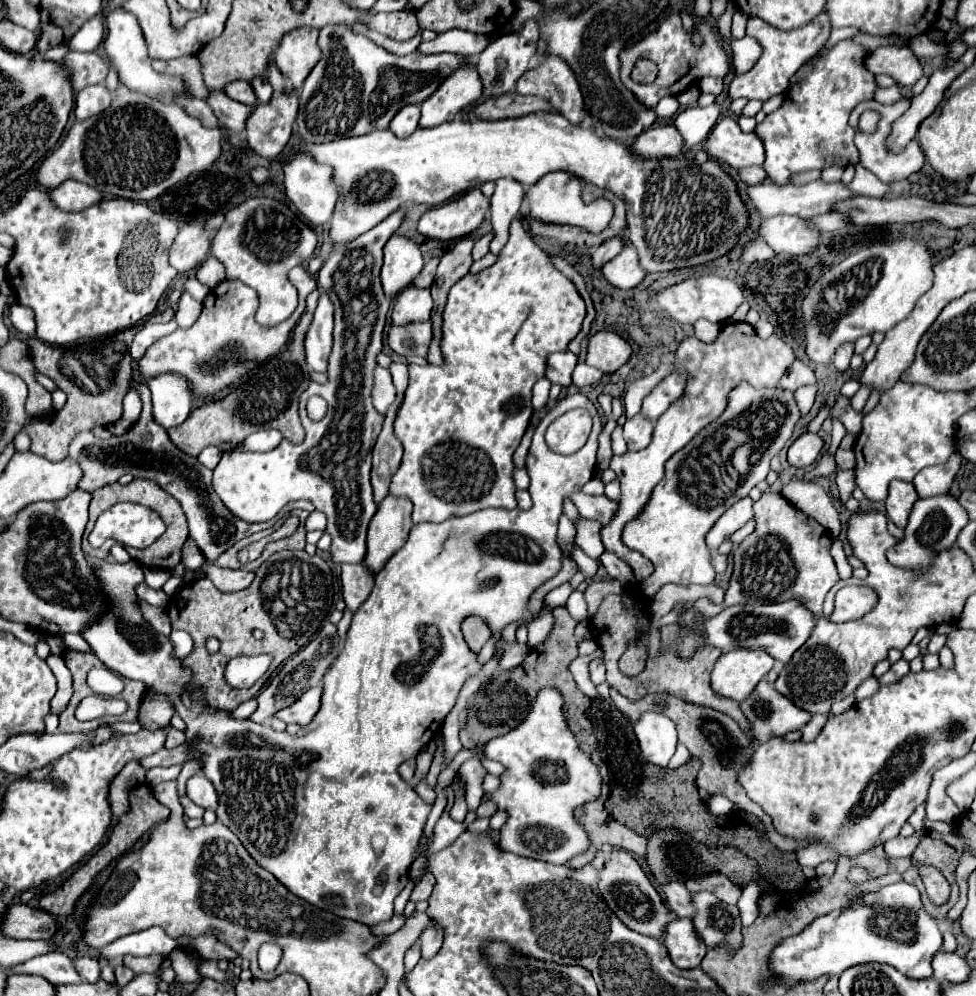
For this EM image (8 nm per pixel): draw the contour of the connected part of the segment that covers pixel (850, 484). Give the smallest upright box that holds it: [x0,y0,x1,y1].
[835,471,855,505]

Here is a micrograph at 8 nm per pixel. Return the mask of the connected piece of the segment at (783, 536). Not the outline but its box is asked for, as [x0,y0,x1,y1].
[725,493,839,617]

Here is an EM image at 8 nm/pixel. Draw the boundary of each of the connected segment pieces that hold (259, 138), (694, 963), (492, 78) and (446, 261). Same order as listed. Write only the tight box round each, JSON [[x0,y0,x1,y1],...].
[[245,91,299,159],[665,919,707,969],[473,21,539,105],[429,239,473,365]]

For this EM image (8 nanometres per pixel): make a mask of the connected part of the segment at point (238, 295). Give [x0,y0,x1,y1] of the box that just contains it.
[137,265,317,399]

